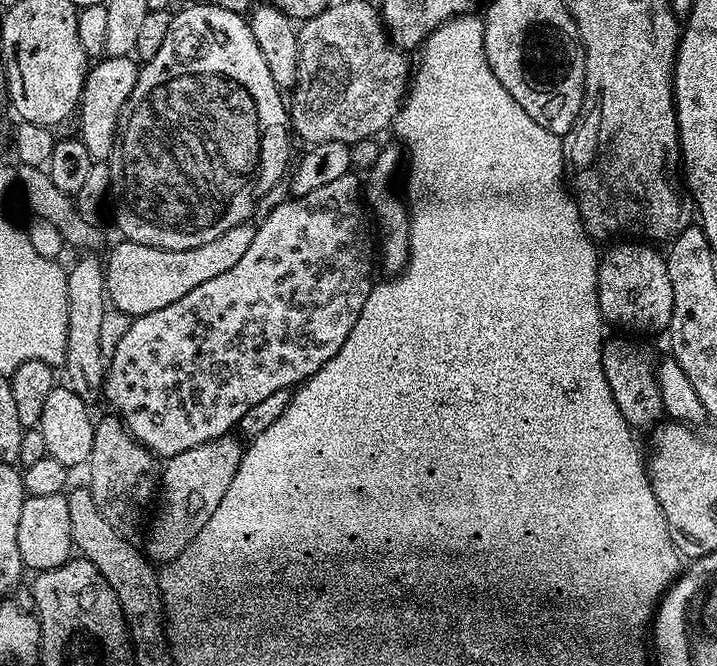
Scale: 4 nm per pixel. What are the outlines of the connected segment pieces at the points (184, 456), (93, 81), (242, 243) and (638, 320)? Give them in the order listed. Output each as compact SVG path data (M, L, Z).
M232 434L218 436L188 450L182 450L180 454L169 456L163 461L158 483L160 505L148 524L148 537L142 543L149 560L172 560L192 541L196 532L210 518L210 514L214 514L218 502L222 502L222 494L226 494L226 489L230 487L230 481L238 470L242 451L242 444L239 442L241 443Z
M105 55L97 59L96 64L87 69L84 78L84 89L80 95L78 117L80 116L80 132L78 138L86 146L93 161L107 161L114 146L114 134L118 126L118 114L122 114L122 106L126 106L126 98L130 98L130 90L134 90L134 82L138 82L140 68L131 55Z
M252 222L230 226L230 230L218 234L214 242L206 242L190 250L162 250L121 239L120 244L113 246L108 262L106 258L103 265L107 299L113 309L116 307L118 311L125 312L128 318L150 314L150 310L162 310L162 306L178 302L182 294L190 294L194 286L202 286L202 282L210 282L210 278L218 278L218 274L230 270L230 266L246 254L250 242L254 242L255 233L256 224Z
M618 242L606 254L603 253L599 268L599 310L607 323L628 326L636 330L663 331L672 320L674 290L670 281L667 259L642 242Z

